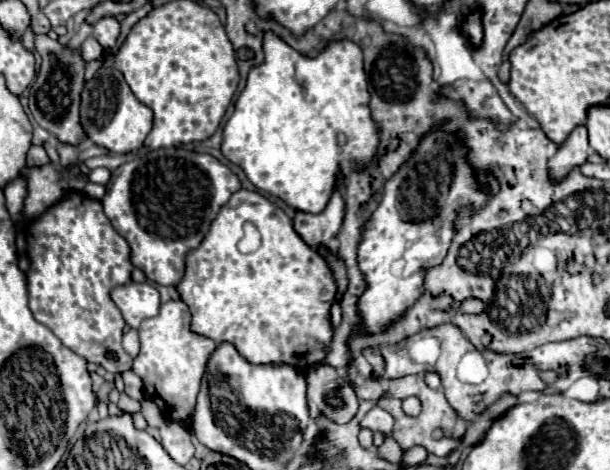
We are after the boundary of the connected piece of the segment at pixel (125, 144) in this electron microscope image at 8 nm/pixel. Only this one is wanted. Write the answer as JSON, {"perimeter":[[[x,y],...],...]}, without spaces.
{"perimeter":[[[101,67],[81,93],[81,123],[87,137],[109,153],[131,153],[143,147],[153,127],[153,111],[141,105],[125,83],[123,75],[113,67]]]}

